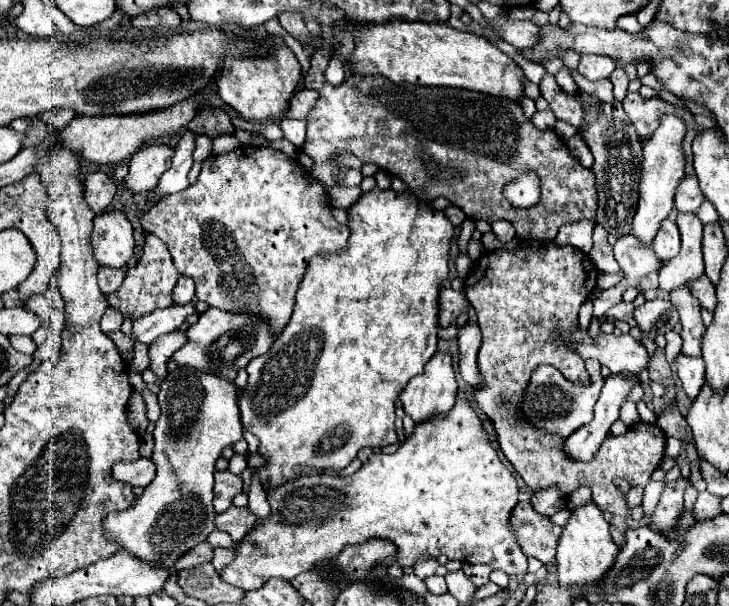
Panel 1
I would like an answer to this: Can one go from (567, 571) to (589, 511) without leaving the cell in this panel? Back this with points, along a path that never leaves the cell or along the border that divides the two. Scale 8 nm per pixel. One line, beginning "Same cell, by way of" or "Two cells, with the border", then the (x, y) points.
Same cell, by way of (570, 573), (580, 542), (588, 528)

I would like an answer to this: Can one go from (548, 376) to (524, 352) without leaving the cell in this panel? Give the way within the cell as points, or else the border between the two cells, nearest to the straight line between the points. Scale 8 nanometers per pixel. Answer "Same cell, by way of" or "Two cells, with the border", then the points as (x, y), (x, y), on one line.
Two cells, with the border (520, 404), (523, 392), (526, 390), (530, 377), (538, 365), (546, 364), (559, 369), (566, 379), (575, 384), (587, 384), (588, 381)

